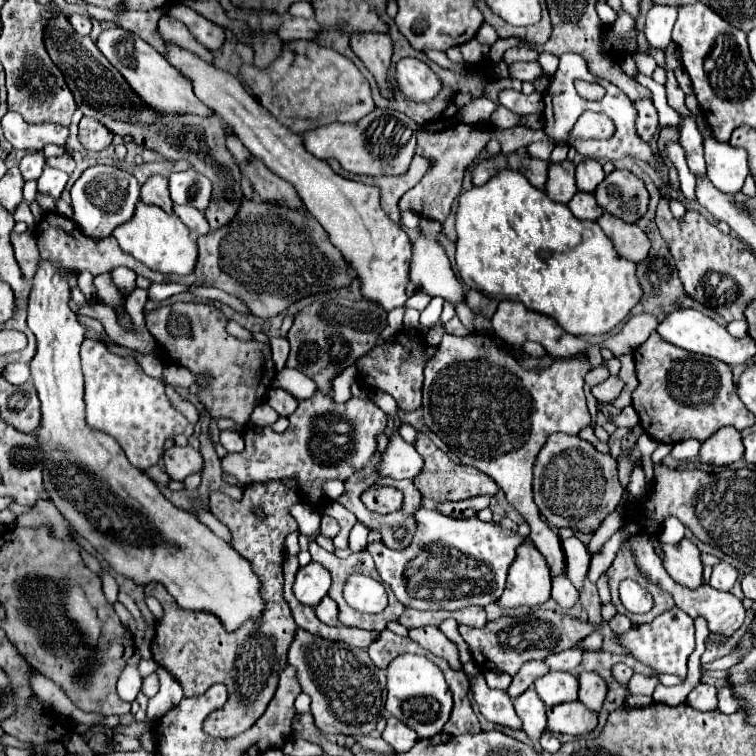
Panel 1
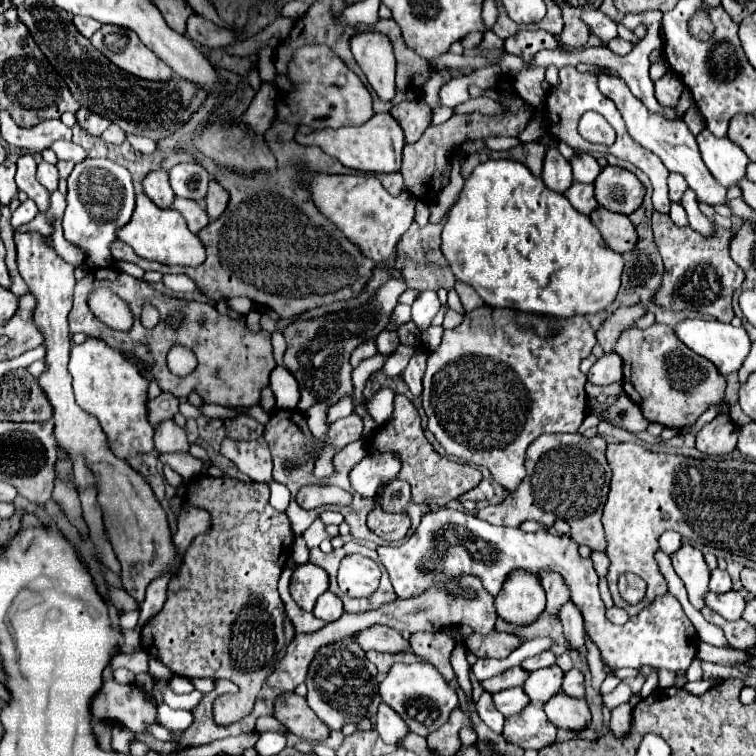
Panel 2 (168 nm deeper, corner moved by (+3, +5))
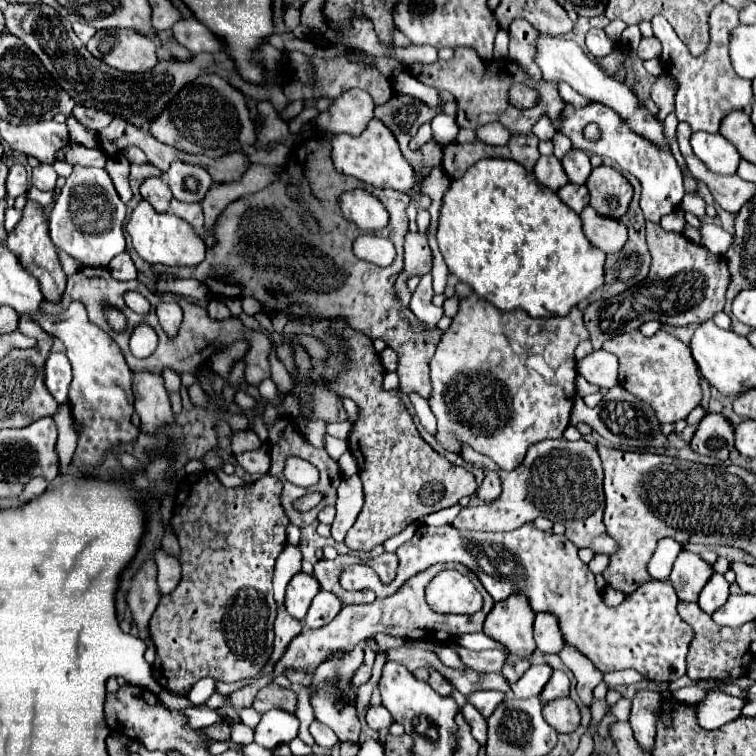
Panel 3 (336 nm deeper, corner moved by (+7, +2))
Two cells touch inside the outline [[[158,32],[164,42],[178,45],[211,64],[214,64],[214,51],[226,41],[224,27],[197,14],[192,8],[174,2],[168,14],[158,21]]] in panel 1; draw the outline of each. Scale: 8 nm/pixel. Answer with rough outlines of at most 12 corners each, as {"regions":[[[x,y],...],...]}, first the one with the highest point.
{"regions":[[[171,3],[168,15],[185,23],[211,52],[226,41],[224,27],[186,5]],[[166,14],[158,21],[164,42],[214,64],[214,52],[197,42],[182,21]]]}

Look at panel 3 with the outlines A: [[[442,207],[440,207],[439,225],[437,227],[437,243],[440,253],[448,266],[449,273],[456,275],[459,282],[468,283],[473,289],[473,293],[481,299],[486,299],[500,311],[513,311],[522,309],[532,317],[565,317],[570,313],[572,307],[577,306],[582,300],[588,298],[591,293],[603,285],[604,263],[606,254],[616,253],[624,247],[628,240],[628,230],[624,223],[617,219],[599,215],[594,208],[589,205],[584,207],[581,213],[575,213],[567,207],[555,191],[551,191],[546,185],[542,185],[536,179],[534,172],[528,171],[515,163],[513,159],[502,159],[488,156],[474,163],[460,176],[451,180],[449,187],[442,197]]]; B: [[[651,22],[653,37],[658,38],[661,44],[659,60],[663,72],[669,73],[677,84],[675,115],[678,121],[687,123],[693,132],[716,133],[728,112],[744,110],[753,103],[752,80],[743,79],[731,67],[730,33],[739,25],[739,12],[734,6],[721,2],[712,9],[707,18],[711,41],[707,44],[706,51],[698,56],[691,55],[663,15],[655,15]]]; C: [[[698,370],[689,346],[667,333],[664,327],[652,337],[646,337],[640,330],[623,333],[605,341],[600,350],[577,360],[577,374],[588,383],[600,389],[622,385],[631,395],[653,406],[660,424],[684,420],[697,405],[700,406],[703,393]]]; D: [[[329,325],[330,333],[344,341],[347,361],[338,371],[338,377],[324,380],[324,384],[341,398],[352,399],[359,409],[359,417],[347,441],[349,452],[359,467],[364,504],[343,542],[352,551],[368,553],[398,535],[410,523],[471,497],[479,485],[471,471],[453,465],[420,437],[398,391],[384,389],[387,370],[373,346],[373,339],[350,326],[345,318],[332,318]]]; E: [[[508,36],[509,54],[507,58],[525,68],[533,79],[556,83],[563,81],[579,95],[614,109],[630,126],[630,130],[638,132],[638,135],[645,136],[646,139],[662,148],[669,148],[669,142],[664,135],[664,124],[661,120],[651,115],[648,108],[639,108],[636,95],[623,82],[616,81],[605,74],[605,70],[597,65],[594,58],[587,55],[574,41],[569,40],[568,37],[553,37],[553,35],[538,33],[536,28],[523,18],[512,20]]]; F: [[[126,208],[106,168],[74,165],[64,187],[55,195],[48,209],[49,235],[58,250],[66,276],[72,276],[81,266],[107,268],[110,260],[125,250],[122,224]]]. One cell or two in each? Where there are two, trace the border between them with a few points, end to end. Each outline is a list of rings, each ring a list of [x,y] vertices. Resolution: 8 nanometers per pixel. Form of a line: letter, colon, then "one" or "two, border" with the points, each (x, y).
A: two, border (579, 213), (578, 218), (582, 234), (593, 246), (596, 246), (605, 254)
B: one
C: two, border (601, 348), (611, 352), (616, 357), (618, 361), (617, 381), (619, 383)
D: one
E: two, border (538, 33), (534, 42), (533, 60), (543, 78)
F: two, border (58, 250), (65, 251), (81, 265)

